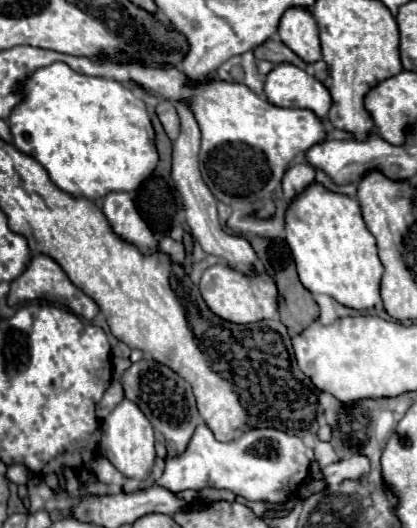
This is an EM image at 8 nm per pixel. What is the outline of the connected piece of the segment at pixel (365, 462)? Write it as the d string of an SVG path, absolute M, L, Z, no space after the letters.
M355 451L355 453L351 453L351 457L335 461L329 467L323 467L323 475L325 475L329 489L333 489L337 483L341 483L345 479L357 481L357 479L369 475L369 457Z

